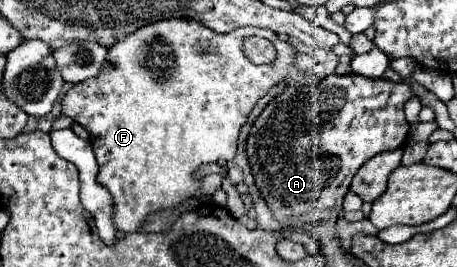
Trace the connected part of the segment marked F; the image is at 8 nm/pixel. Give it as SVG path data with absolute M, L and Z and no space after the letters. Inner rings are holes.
M166 19L166 21L158 21L158 23L150 23L142 29L138 29L136 33L128 35L126 39L114 43L110 49L108 49L108 57L106 57L106 63L104 67L100 69L100 73L94 77L94 79L86 79L82 83L76 83L62 99L62 115L70 117L72 121L84 125L90 133L90 143L94 147L94 153L96 153L96 159L98 159L98 165L100 165L100 171L98 171L98 177L96 181L106 187L112 195L112 207L114 207L114 225L118 231L130 231L130 233L136 233L142 229L142 225L146 223L146 217L156 213L156 211L162 211L162 209L174 209L176 205L180 205L182 201L186 199L198 199L202 203L206 203L206 193L202 193L202 179L194 179L196 177L196 171L200 169L200 165L204 163L222 163L222 161L230 161L234 155L236 155L236 149L238 149L238 135L240 135L240 129L242 125L246 123L252 107L258 103L260 97L266 95L268 89L272 89L274 85L278 83L292 83L294 79L298 77L304 77L306 73L300 71L294 63L294 47L290 43L284 43L278 39L276 33L272 33L270 29L258 29L258 27L240 27L240 29L234 29L230 33L224 33L224 35L218 35L214 33L212 29L206 29L206 25L202 25L200 21L194 21L194 19ZM246 37L266 37L274 47L276 47L276 61L268 63L268 65L254 65L246 59L244 51L242 51L242 43Z

